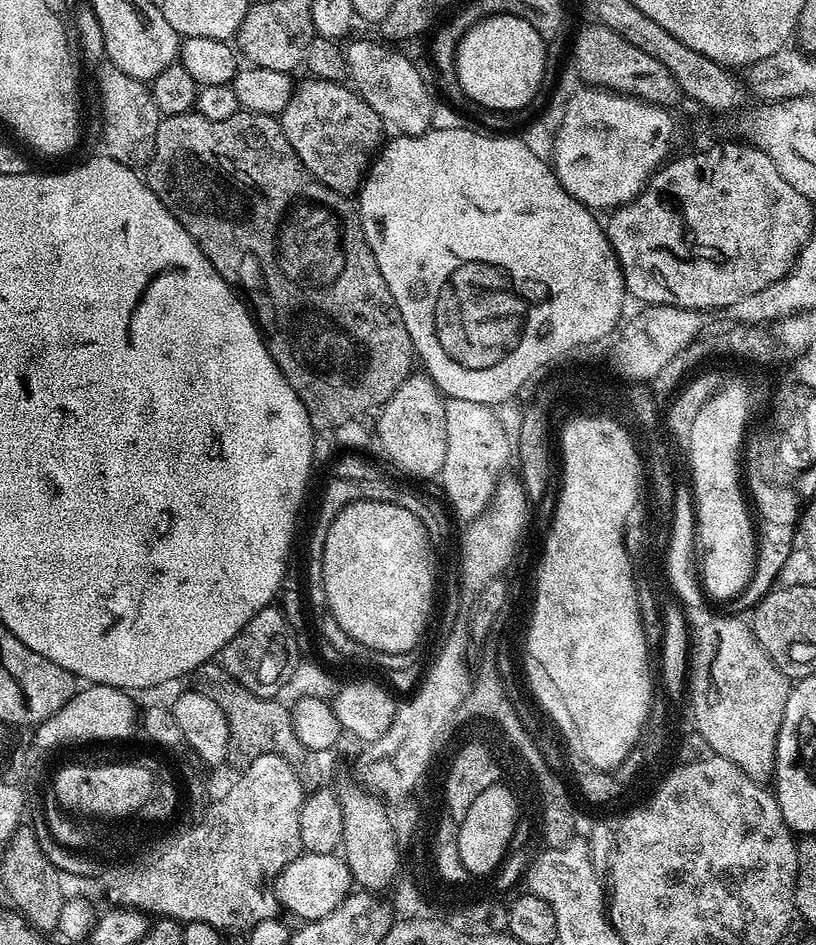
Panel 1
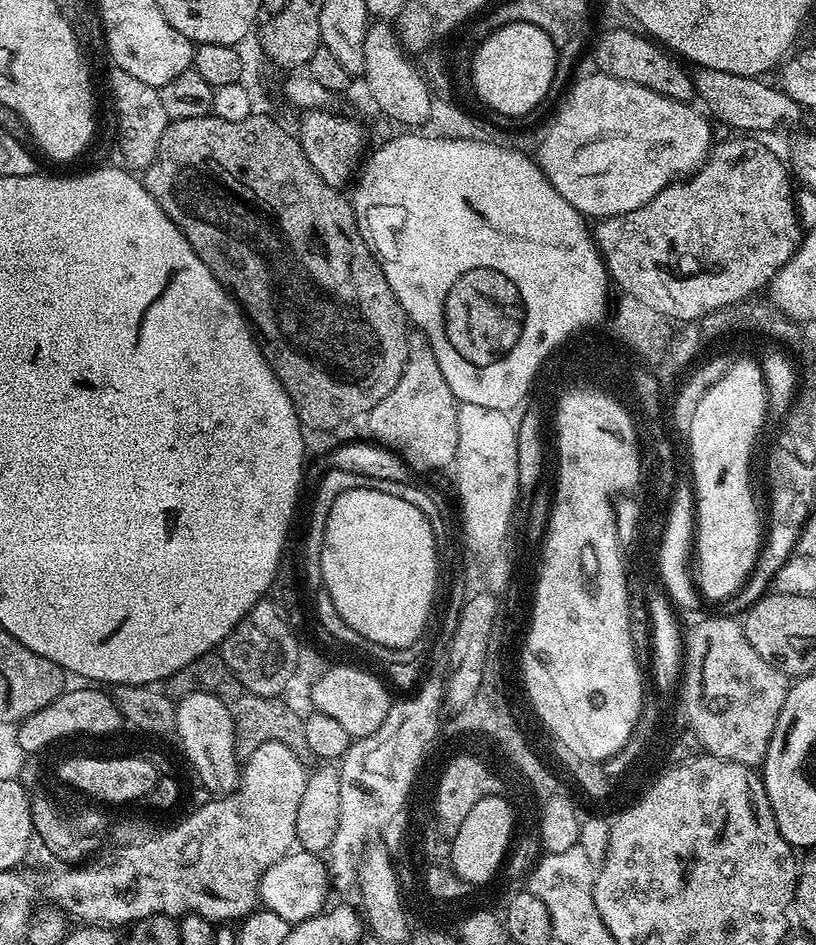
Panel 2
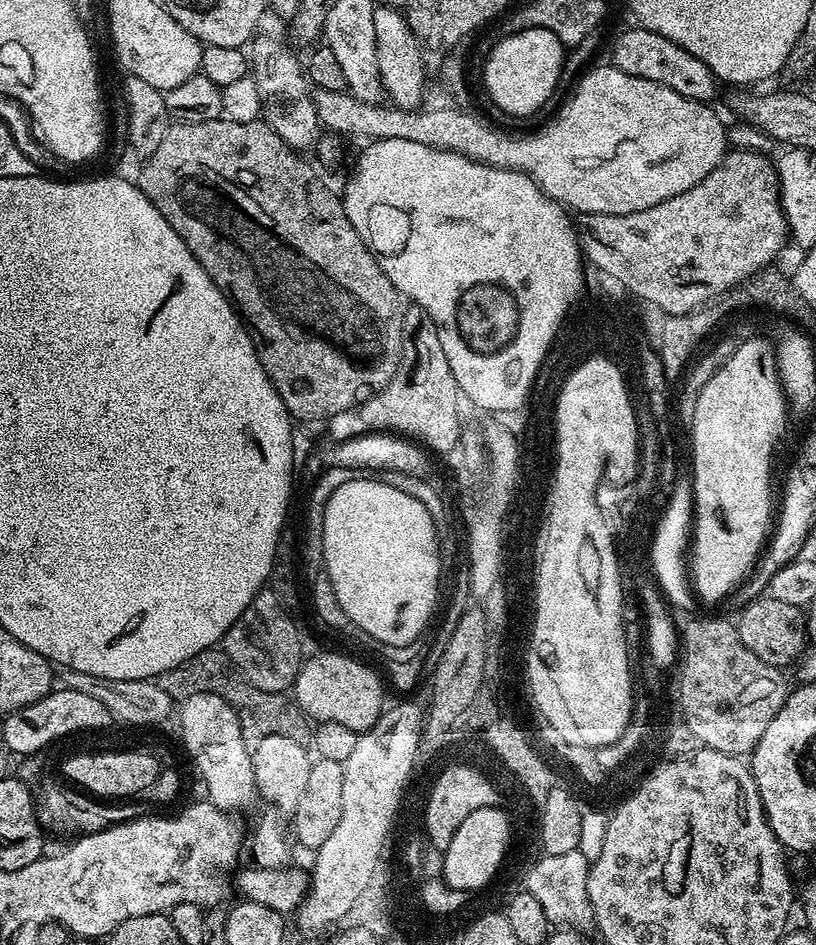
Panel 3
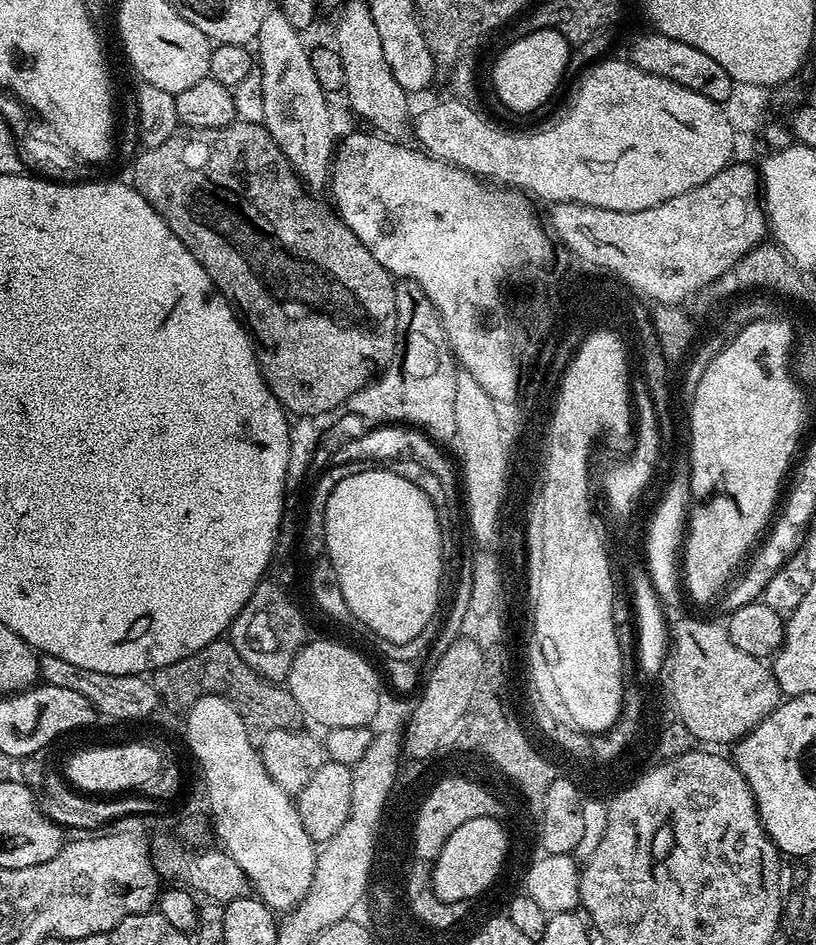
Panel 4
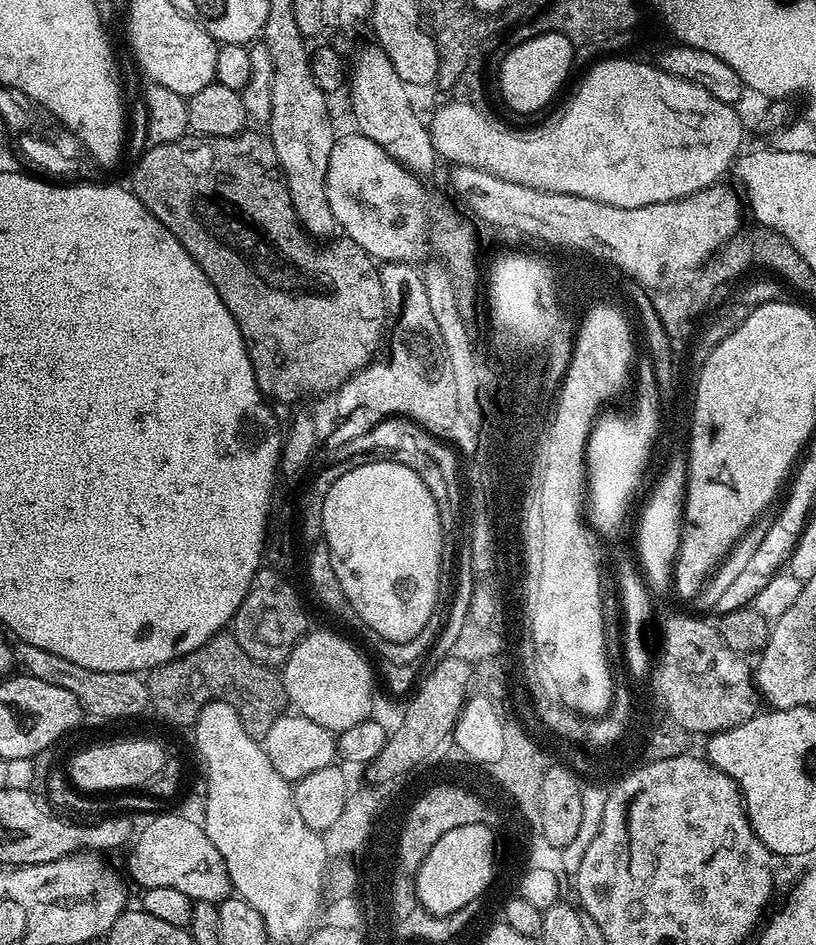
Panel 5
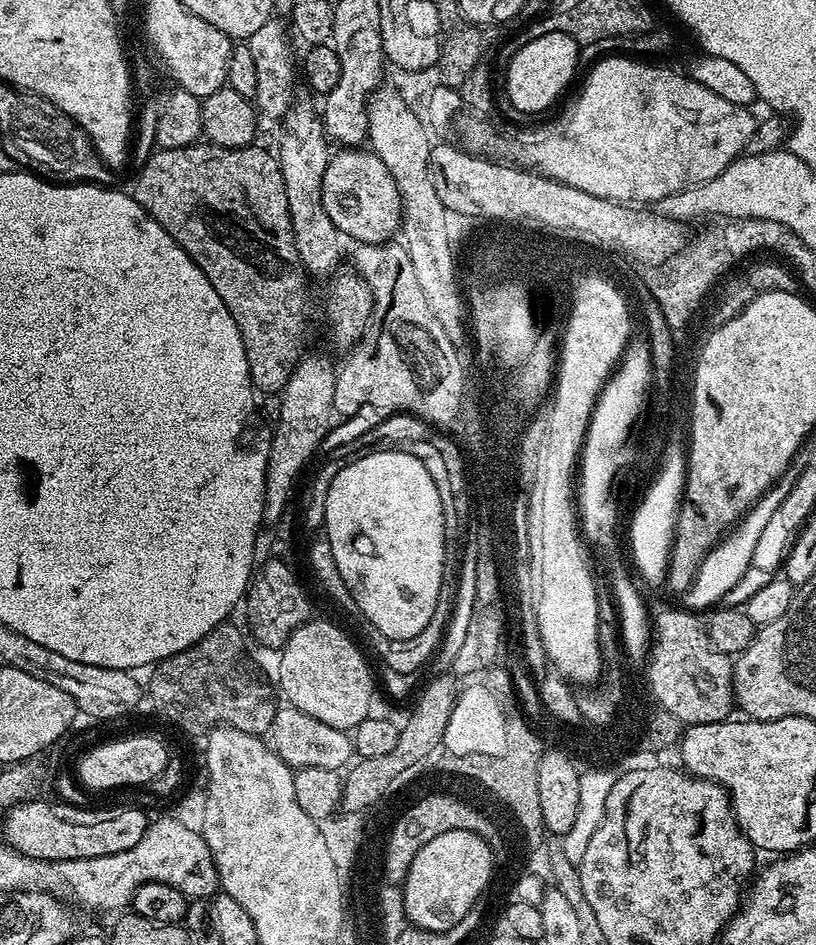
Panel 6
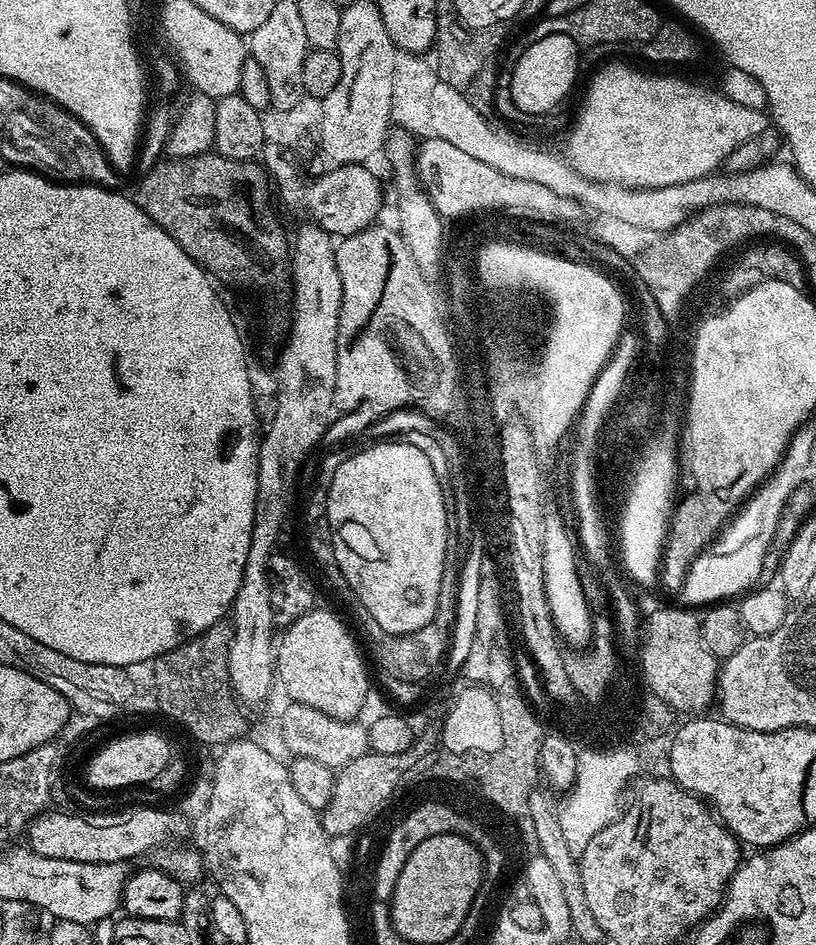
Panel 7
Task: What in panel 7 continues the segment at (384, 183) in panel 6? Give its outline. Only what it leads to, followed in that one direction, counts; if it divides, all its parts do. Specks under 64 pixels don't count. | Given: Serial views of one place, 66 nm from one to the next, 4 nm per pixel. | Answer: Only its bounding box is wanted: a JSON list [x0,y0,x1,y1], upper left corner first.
[262,143,380,238]

